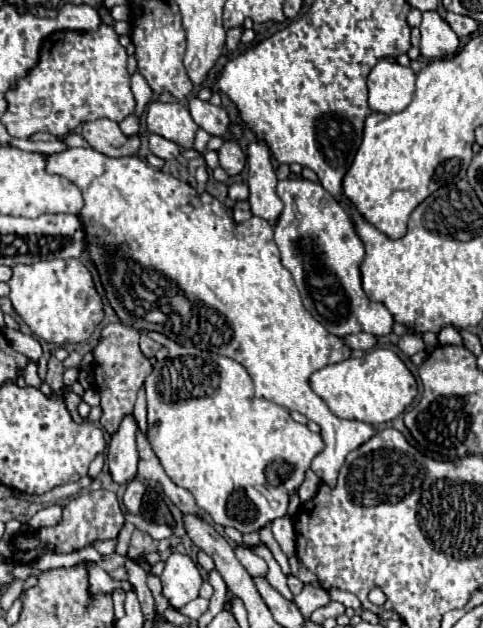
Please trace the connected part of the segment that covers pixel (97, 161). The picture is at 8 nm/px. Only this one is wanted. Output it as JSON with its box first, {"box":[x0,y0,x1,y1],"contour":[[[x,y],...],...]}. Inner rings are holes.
{"box":[47,148,377,484],"contour":[[[69,148],[67,152],[61,152],[61,154],[51,154],[47,156],[47,172],[49,174],[59,174],[59,176],[65,176],[69,178],[73,184],[77,184],[83,192],[83,198],[85,198],[85,206],[83,210],[79,212],[83,224],[85,224],[85,240],[87,240],[87,248],[91,252],[91,260],[95,262],[97,270],[99,270],[99,276],[101,276],[101,282],[103,282],[103,288],[107,292],[107,300],[109,304],[113,306],[113,310],[117,312],[119,320],[135,330],[155,330],[155,332],[161,332],[163,336],[167,336],[169,340],[177,342],[177,344],[183,344],[183,346],[195,346],[199,350],[209,350],[209,352],[217,352],[221,356],[227,356],[227,358],[233,358],[237,360],[241,366],[245,366],[245,370],[249,372],[253,384],[255,384],[255,396],[257,398],[265,398],[265,400],[271,400],[271,402],[277,402],[281,406],[285,406],[287,410],[297,410],[301,414],[305,414],[309,420],[313,420],[315,424],[319,424],[321,428],[321,438],[323,438],[323,444],[325,448],[313,458],[311,462],[311,470],[319,476],[321,482],[325,484],[335,484],[337,480],[337,474],[339,474],[339,468],[345,460],[345,456],[351,452],[351,450],[357,450],[361,444],[365,444],[369,438],[373,438],[377,434],[377,430],[371,426],[371,424],[365,424],[365,422],[359,422],[359,420],[347,420],[347,418],[339,418],[335,416],[327,402],[323,398],[319,398],[311,384],[309,384],[309,378],[315,370],[321,370],[329,364],[337,364],[337,362],[343,362],[347,358],[351,358],[351,348],[345,344],[343,338],[331,334],[329,330],[325,330],[325,326],[321,326],[317,320],[313,320],[313,316],[305,310],[303,302],[301,302],[301,296],[299,296],[299,290],[291,278],[291,272],[281,264],[281,258],[279,258],[279,250],[273,242],[273,226],[259,218],[259,216],[253,216],[249,218],[247,222],[241,222],[237,224],[233,220],[233,214],[231,210],[221,204],[217,198],[213,198],[211,194],[203,192],[201,196],[195,192],[195,188],[191,188],[189,184],[173,178],[171,174],[163,174],[161,170],[155,170],[151,168],[145,160],[137,158],[137,156],[125,156],[125,158],[109,158],[93,148]]]}

